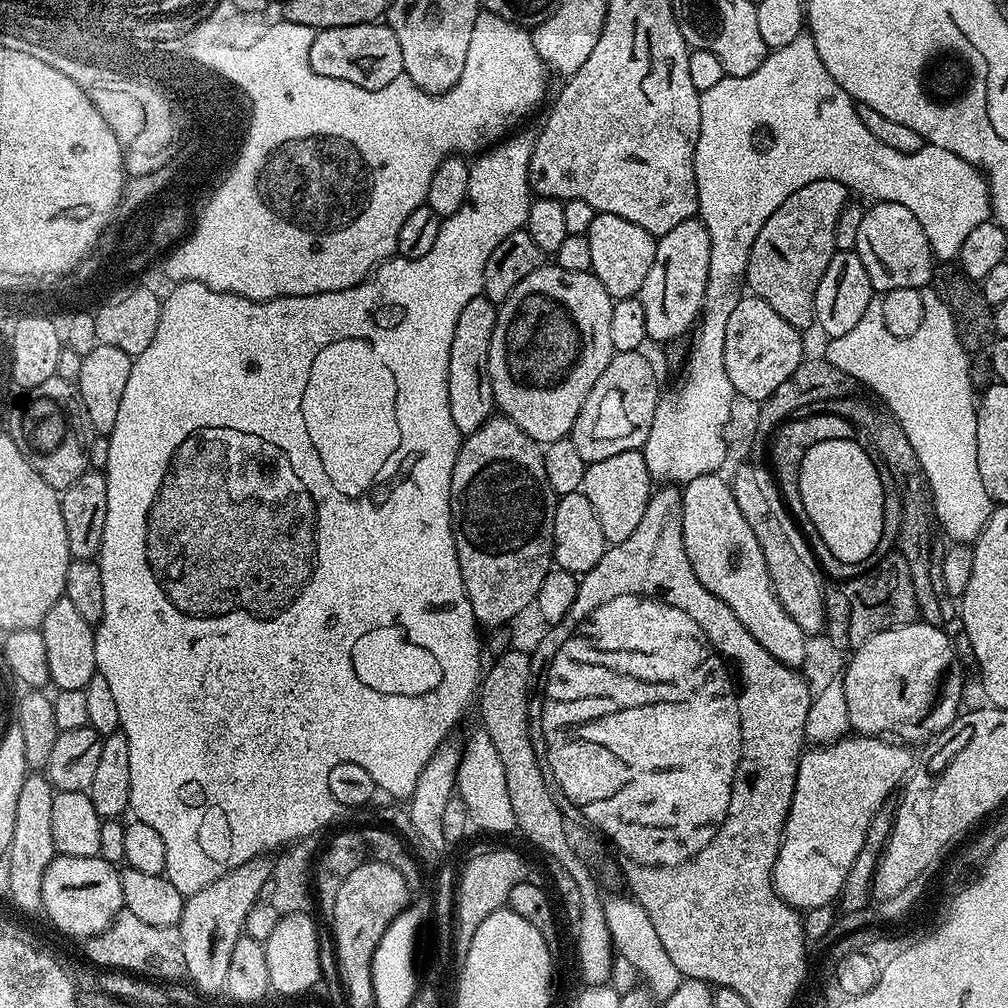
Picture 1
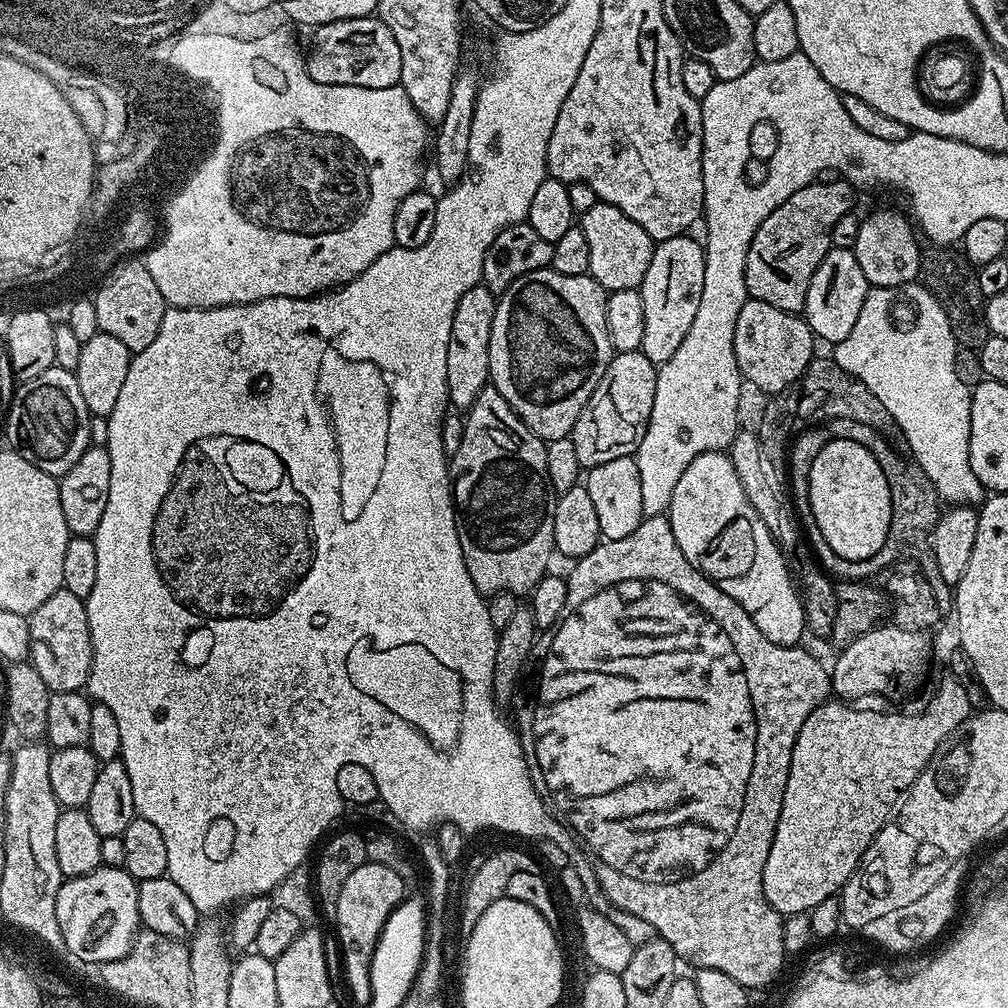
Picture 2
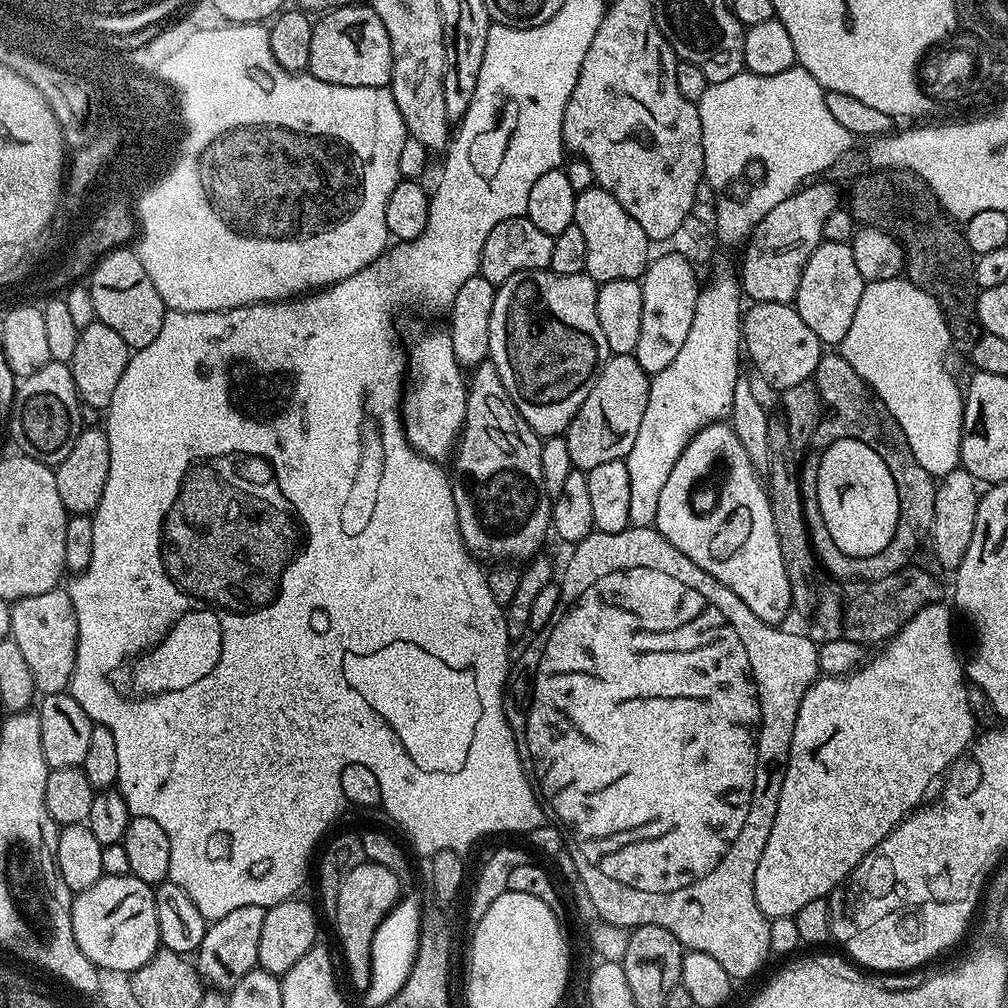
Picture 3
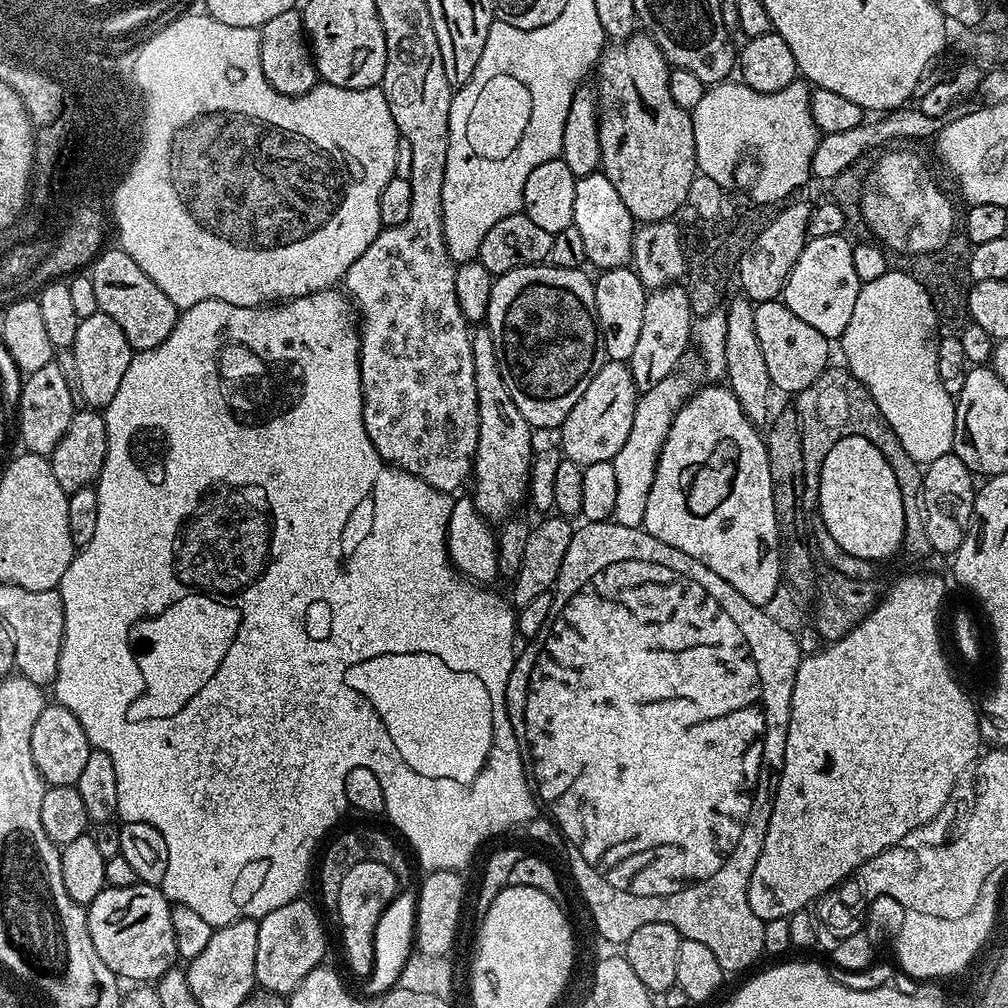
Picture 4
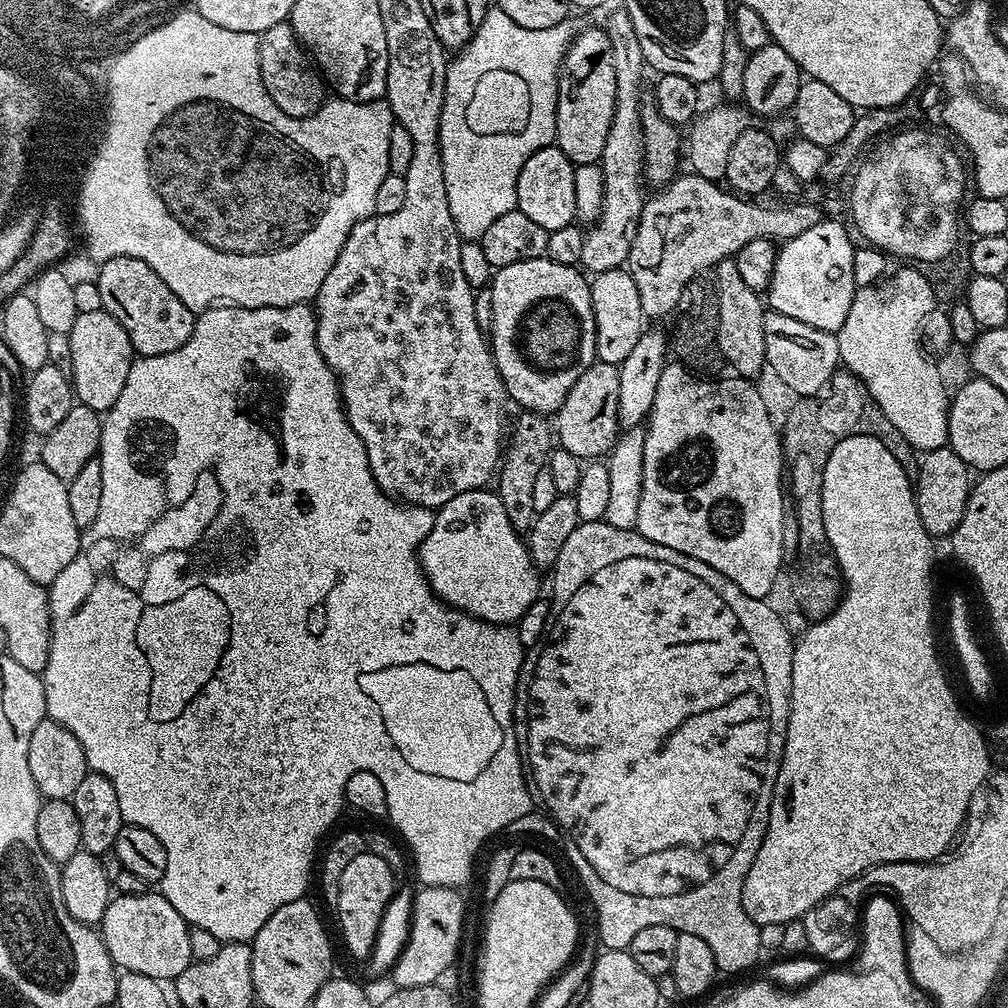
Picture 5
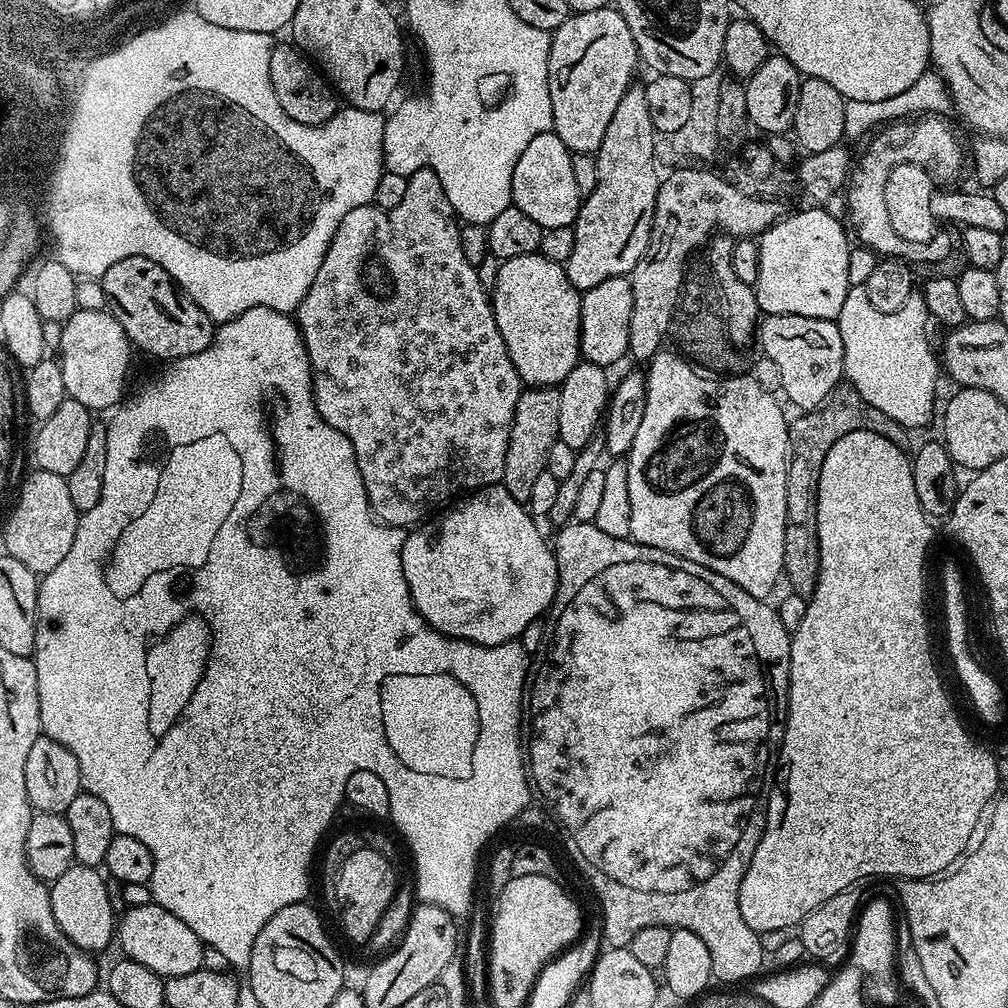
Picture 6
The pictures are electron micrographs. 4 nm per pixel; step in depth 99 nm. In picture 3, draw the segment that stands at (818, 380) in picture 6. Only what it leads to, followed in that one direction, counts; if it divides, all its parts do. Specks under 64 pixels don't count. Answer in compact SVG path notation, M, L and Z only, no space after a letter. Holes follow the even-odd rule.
M766 302L765 304L753 303L752 309L745 311L742 316L742 348L752 359L754 367L760 371L760 376L772 388L796 388L804 379L811 377L820 364L822 345L819 338L802 322L800 315L796 313L792 304L779 304L778 302Z

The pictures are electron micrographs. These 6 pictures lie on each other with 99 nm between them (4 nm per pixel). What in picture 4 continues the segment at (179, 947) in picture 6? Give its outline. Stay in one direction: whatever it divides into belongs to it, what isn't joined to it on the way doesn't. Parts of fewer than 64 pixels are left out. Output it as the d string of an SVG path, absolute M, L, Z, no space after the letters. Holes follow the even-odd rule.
M137 883L121 888L104 887L86 906L90 942L98 950L98 958L110 966L121 981L155 982L177 963L173 905L154 884Z

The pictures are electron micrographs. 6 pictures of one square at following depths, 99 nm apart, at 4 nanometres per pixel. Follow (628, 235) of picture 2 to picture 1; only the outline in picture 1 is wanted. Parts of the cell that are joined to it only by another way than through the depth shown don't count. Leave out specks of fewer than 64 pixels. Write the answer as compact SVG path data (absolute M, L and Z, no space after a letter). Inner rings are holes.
M609 212L596 213L594 222L590 222L587 237L590 242L591 273L598 278L598 282L602 282L602 286L606 286L613 301L636 296L654 263L657 237L642 230L642 226L626 222L626 218L618 218L618 214Z

